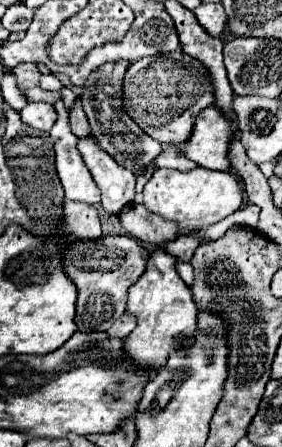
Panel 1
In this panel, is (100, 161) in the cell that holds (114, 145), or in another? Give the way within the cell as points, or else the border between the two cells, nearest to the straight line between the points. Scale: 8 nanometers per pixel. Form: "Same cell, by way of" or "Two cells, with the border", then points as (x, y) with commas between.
Two cells, with the border (93, 137), (105, 153), (108, 153), (121, 167), (132, 171), (136, 176)

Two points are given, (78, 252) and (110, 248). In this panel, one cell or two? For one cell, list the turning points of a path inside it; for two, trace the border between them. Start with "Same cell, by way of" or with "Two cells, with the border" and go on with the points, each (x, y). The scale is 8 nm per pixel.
Same cell, by way of (94, 248)

